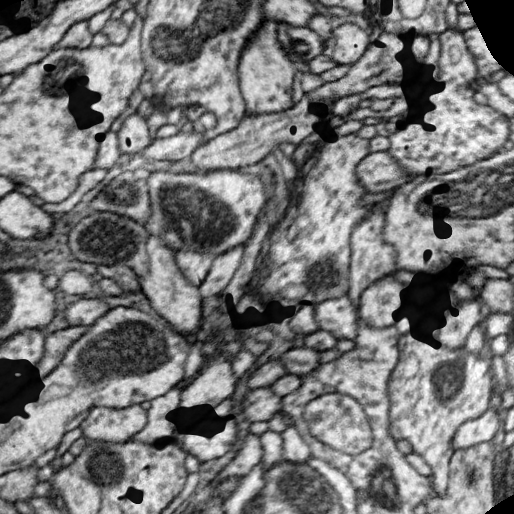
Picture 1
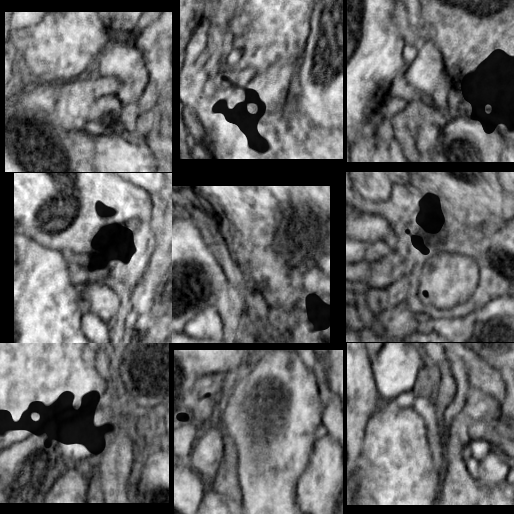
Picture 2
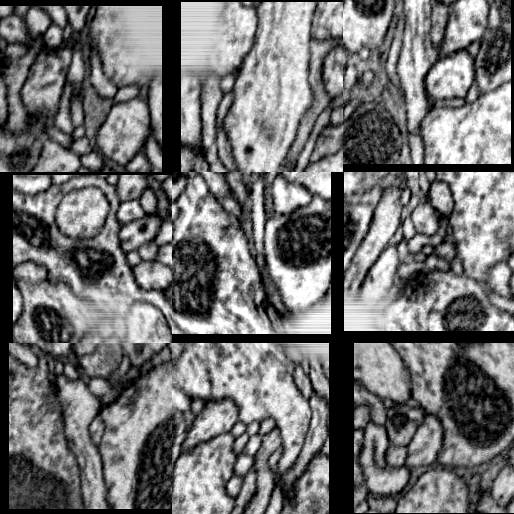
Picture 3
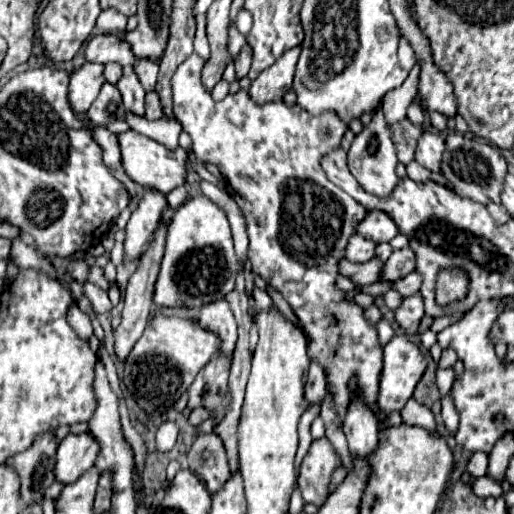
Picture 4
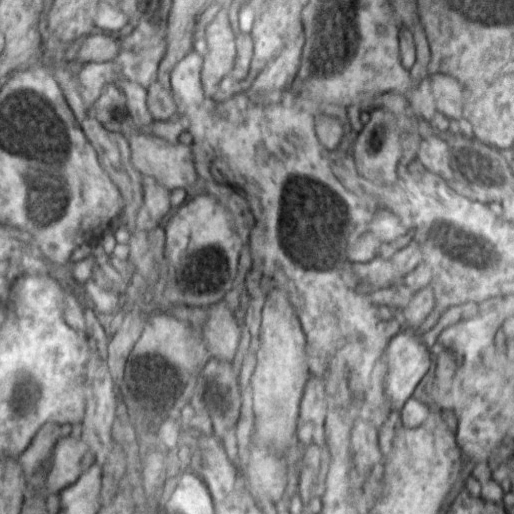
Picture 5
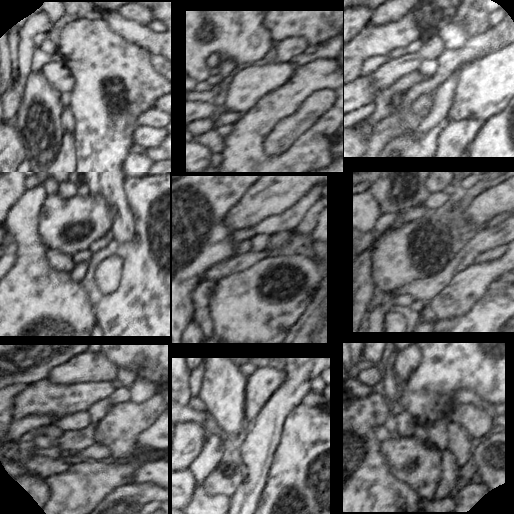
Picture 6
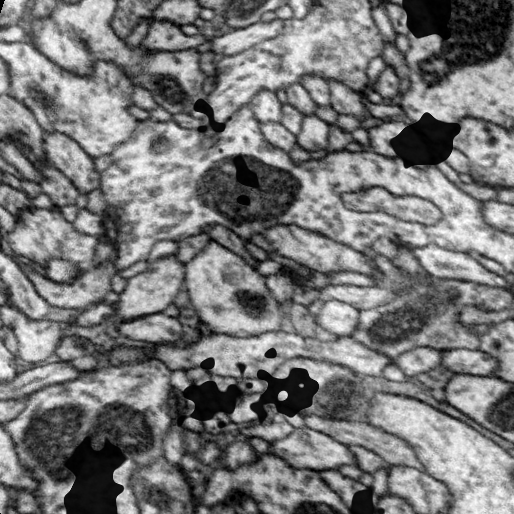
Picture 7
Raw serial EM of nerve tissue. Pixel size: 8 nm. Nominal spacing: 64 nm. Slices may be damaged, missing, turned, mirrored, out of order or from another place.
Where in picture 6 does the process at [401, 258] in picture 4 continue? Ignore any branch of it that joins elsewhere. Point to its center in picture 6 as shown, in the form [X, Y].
[148, 136]

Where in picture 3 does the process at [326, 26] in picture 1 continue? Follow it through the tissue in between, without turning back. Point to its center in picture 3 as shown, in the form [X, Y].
[395, 456]

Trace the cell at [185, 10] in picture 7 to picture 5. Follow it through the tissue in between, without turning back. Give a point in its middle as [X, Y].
[450, 98]

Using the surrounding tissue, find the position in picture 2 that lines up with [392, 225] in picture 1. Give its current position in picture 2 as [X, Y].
[317, 121]

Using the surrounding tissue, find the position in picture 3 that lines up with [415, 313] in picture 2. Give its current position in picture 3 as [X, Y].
[122, 185]

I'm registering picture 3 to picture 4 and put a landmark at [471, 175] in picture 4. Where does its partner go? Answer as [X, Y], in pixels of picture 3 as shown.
[47, 317]

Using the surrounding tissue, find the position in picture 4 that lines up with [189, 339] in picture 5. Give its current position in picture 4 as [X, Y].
[189, 339]

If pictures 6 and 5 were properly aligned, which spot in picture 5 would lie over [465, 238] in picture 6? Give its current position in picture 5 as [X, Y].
[138, 415]

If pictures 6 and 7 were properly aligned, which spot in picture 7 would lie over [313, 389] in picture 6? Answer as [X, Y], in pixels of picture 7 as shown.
[189, 377]

